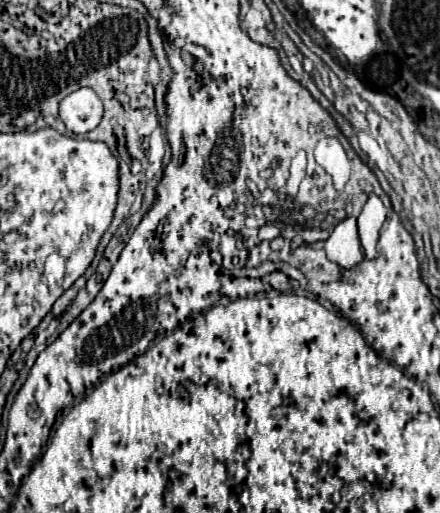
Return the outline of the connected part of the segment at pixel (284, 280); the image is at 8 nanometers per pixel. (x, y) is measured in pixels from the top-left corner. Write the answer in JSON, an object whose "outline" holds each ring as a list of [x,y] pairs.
{"outline":[[[275,271],[268,277],[268,282],[264,279],[260,279],[265,284],[265,290],[276,289],[280,290],[282,293],[286,291],[286,288],[290,287],[289,278],[281,271]]]}

